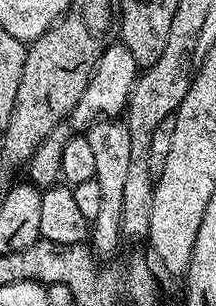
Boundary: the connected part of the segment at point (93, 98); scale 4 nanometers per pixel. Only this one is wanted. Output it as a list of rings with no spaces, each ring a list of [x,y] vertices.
[[[123,44],[112,45],[105,45],[100,59],[96,61],[96,67],[92,70],[90,80],[86,84],[76,107],[72,109],[72,113],[68,115],[66,121],[59,122],[54,130],[44,138],[44,142],[34,151],[32,158],[26,163],[26,171],[28,170],[29,174],[27,177],[33,185],[39,188],[57,185],[60,178],[62,148],[70,137],[68,126],[72,132],[84,132],[95,122],[112,120],[125,113],[128,97],[132,94],[132,85],[135,84],[138,77],[138,67],[134,56],[130,56],[130,52]]]

